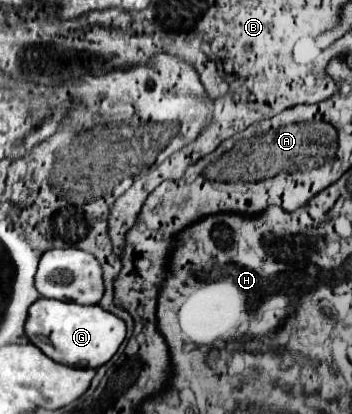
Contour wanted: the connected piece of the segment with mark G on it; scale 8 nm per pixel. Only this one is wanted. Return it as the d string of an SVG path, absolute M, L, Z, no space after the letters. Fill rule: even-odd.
M39 298L29 308L29 316L25 322L25 332L41 352L45 352L51 360L75 368L99 368L113 358L121 342L125 340L127 326L125 322L103 310L101 306L81 306L75 302L61 302Z

